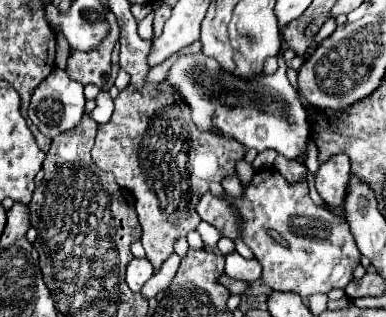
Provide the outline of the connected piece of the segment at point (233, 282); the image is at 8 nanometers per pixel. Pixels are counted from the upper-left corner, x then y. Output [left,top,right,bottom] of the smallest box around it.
[218,273,248,295]

